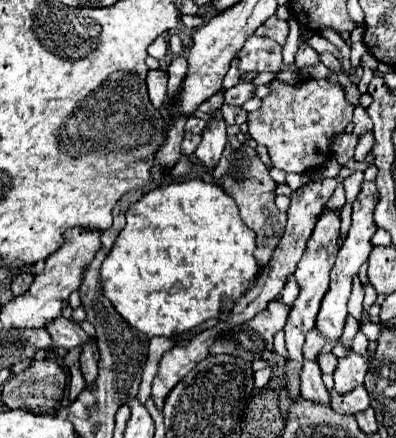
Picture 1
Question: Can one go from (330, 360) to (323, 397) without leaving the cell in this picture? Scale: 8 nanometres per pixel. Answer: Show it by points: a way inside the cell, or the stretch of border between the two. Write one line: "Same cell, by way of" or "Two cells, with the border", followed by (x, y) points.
Two cells, with the border (315, 360), (318, 363), (318, 366), (320, 367), (320, 370), (322, 370), (323, 374)

